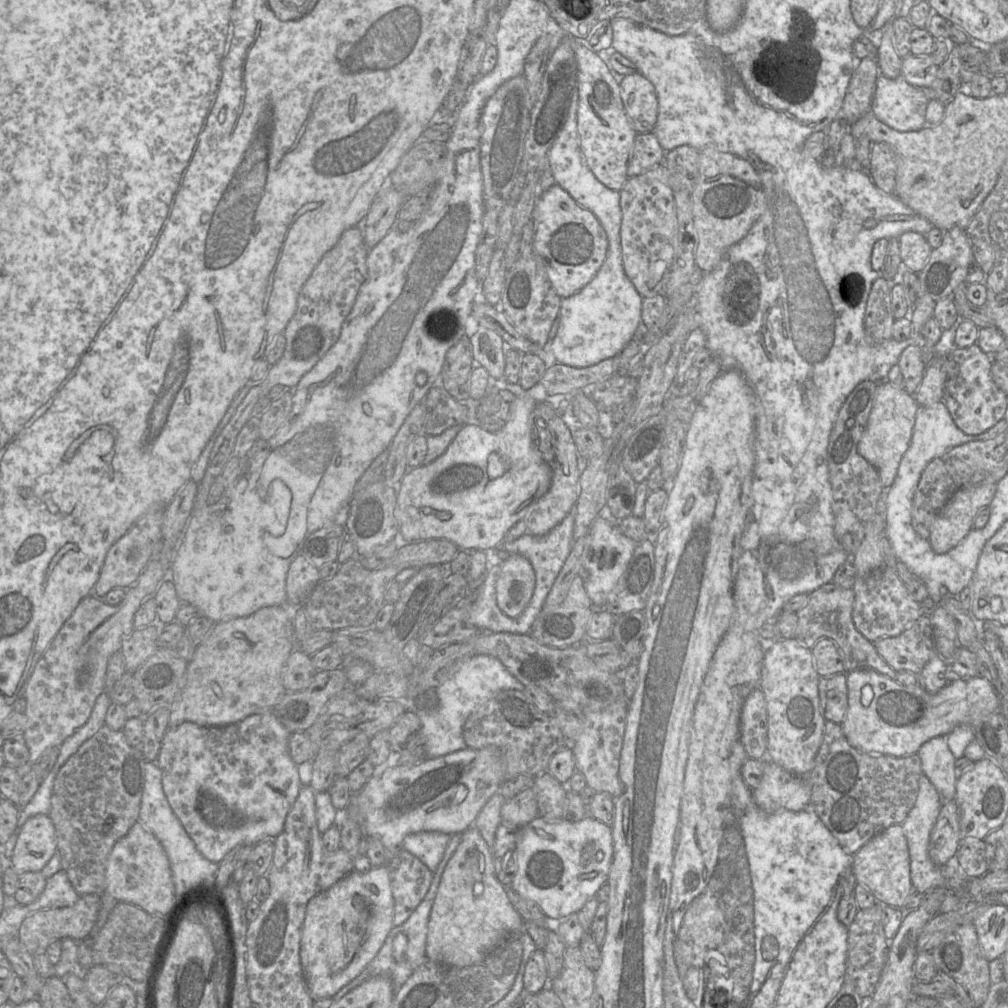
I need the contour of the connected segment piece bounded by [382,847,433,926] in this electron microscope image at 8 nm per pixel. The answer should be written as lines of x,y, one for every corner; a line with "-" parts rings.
403,849
386,851
385,865
389,871
394,898
394,926
403,924
426,895
433,872
417,857

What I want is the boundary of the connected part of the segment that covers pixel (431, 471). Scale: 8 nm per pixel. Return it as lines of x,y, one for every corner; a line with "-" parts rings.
527,393
515,396
509,418
499,432
483,429
474,419
477,407
469,407
469,422
461,427
446,451
430,464
409,469
404,475
397,486
394,510
402,543
445,539
462,551
491,552
501,546
508,531
523,520
530,507
549,490
551,470
535,449
529,426
530,414
538,402

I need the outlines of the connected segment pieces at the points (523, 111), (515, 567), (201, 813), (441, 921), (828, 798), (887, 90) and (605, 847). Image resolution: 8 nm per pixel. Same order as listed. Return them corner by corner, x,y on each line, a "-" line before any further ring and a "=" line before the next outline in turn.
523,74
501,85
495,94
488,99
482,110
479,126
484,211
494,211
499,214
503,206
509,202
524,153
531,110
532,104
=
509,554
501,563
501,573
496,581
496,600
499,609
509,618
518,617
528,606
535,588
535,572
530,561
519,554
=
273,711
253,714
240,722
222,727
203,727
192,722
184,722
175,728
168,728
155,763
161,769
163,790
173,812
194,842
197,850
205,858
219,864
226,854
236,846
256,845
265,839
275,839
283,831
287,814
294,804
300,788
303,784
306,784
306,779
304,778
305,768
297,766
289,755
290,735
278,721
=
471,826
461,836
453,856
441,876
430,913
426,938
427,959
445,966
466,967
482,961
510,935
523,931
524,920
511,903
506,888
499,882
495,871
495,857
480,831
=
826,720
823,740
808,774
808,783
811,788
810,808
838,840
842,849
852,855
876,834
904,821
916,801
919,778
922,774
918,754
903,757
890,755
873,757
864,754
848,743
841,724
=
902,74
895,79
879,75
870,110
897,131
918,131
925,122
928,101
924,90
909,84
=
589,814
577,822
566,818
547,820
538,816
520,828
515,850
517,872
511,884
512,889
520,897
534,901
552,922
559,923
570,915
579,913
588,900
597,896
601,886
608,883
613,860
612,827

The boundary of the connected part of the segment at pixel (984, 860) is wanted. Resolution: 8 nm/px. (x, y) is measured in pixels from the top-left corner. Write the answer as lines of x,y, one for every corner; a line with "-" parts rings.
969,837
960,839
953,863
959,864
967,877
977,878
989,871
989,866
993,858
994,847
988,846
984,839

